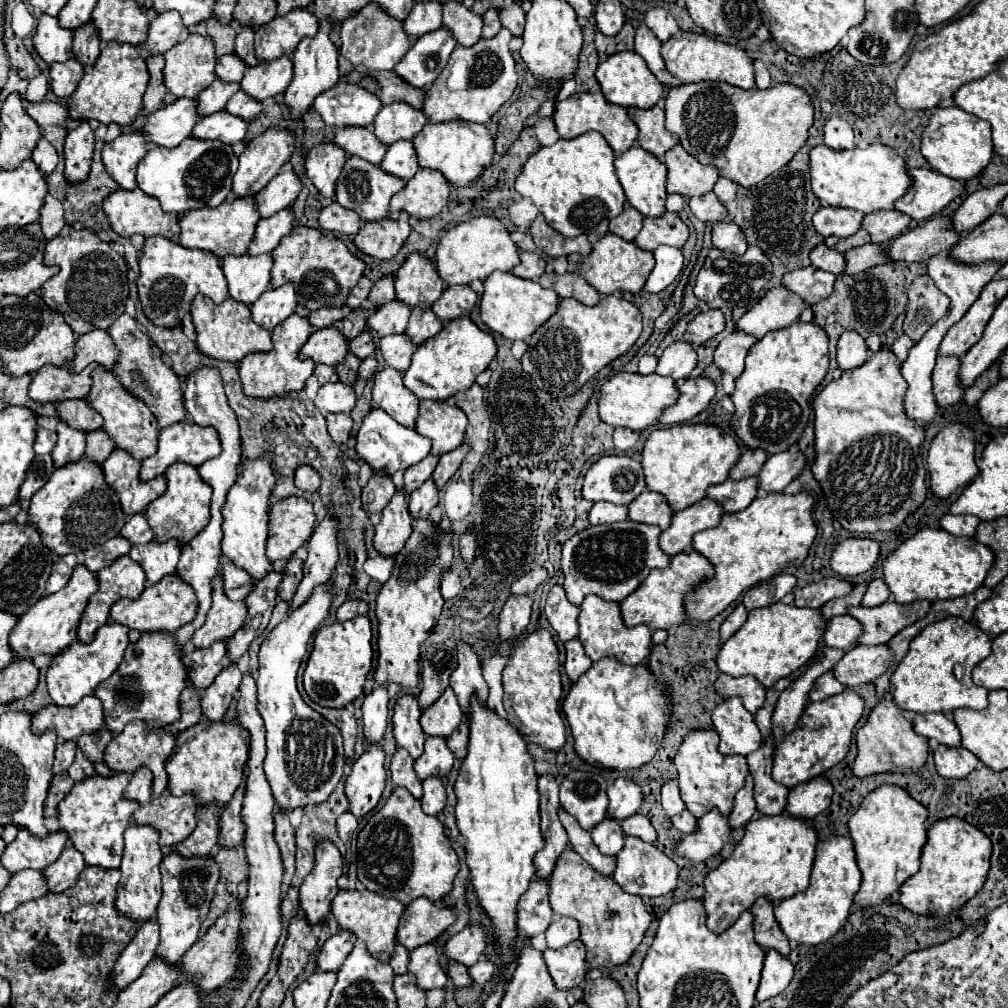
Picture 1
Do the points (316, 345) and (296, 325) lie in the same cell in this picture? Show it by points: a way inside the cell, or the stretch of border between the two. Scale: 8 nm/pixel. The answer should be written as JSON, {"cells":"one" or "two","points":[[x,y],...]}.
{"cells":"two","points":[[312,333],[299,350],[299,358],[311,359],[316,363]]}

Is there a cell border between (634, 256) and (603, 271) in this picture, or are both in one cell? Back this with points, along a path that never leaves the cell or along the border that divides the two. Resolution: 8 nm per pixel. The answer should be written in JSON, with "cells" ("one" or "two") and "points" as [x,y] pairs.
{"cells":"one","points":[[614,264]]}

